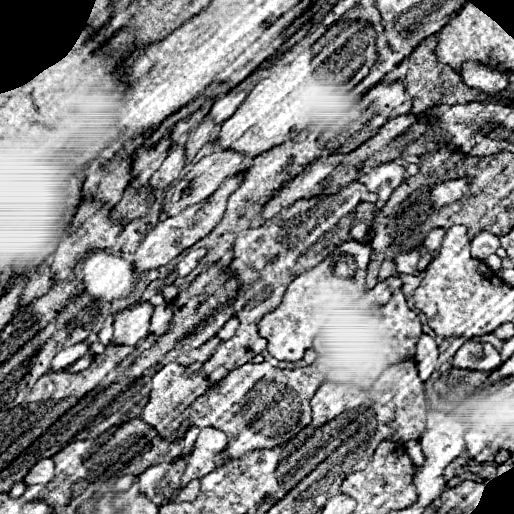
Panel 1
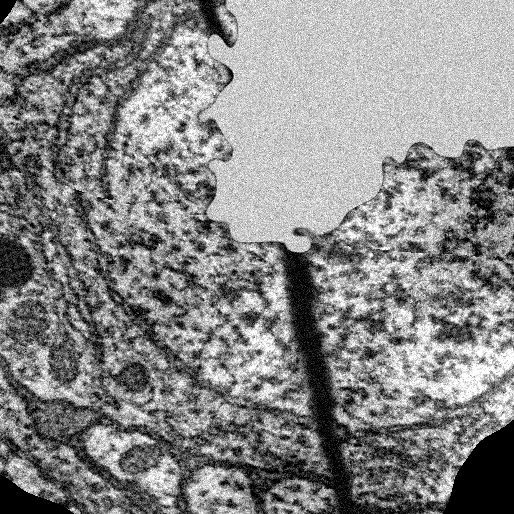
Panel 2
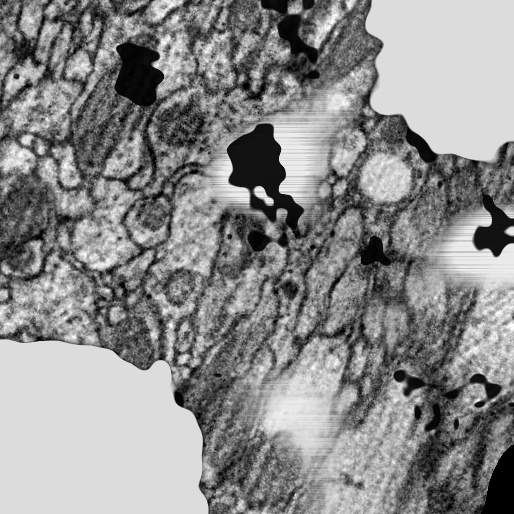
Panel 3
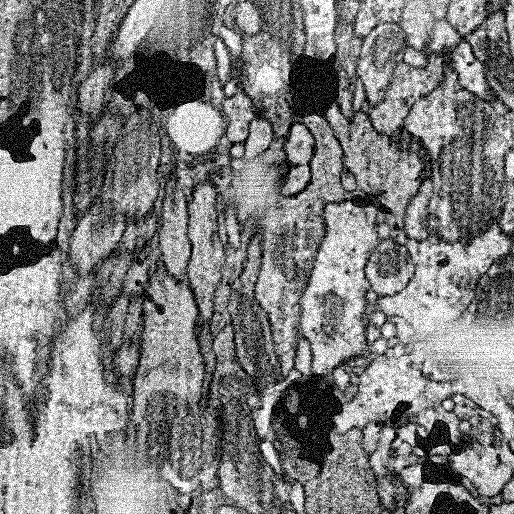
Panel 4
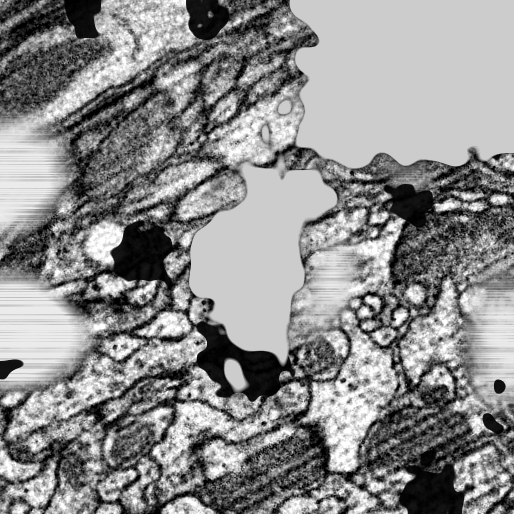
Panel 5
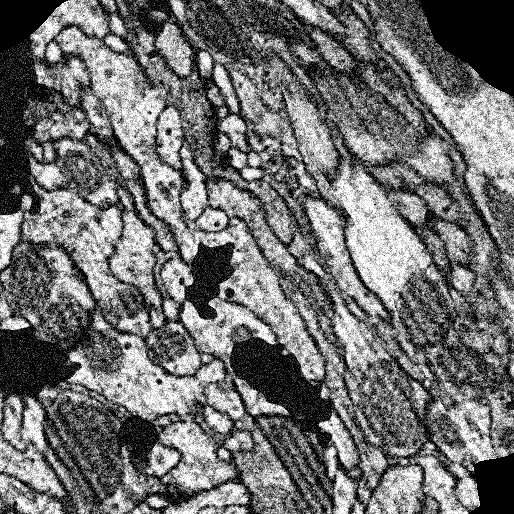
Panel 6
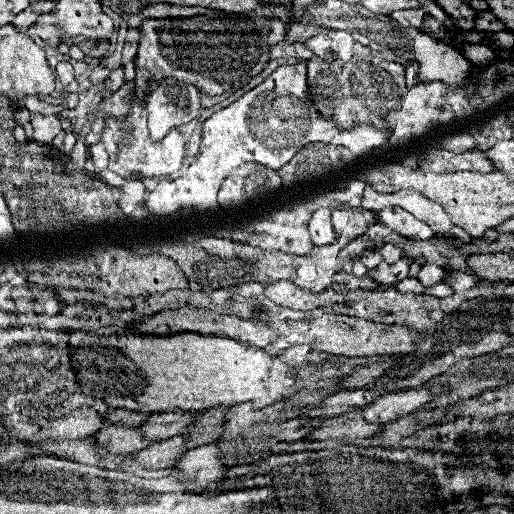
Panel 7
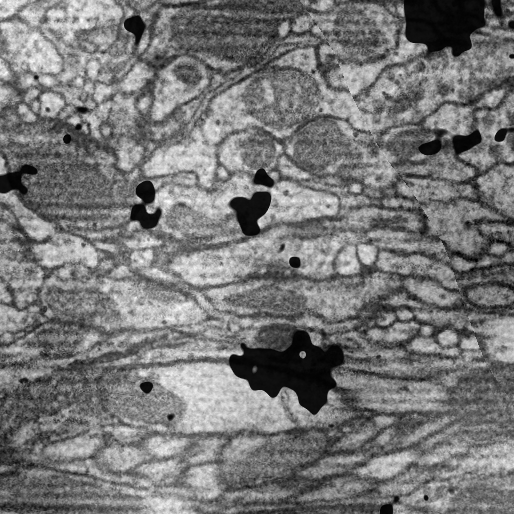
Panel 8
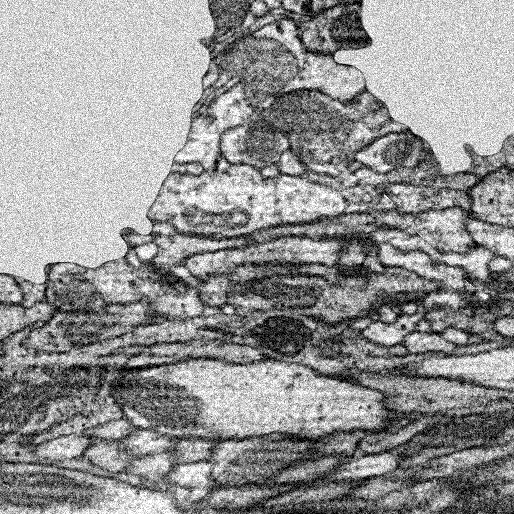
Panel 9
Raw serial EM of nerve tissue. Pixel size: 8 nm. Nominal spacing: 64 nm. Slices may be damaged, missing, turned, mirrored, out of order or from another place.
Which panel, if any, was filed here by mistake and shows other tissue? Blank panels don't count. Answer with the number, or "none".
2

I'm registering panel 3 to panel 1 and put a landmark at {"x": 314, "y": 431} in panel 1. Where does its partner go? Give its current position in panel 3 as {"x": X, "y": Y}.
{"x": 134, "y": 122}

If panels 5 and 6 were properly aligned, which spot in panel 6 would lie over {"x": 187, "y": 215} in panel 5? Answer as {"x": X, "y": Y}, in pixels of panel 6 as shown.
{"x": 303, "y": 202}

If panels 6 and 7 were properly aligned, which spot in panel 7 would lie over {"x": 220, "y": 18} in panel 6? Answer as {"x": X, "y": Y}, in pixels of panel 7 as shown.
{"x": 495, "y": 318}

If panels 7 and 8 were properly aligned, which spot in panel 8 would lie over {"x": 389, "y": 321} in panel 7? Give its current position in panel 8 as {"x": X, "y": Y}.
{"x": 401, "y": 375}

